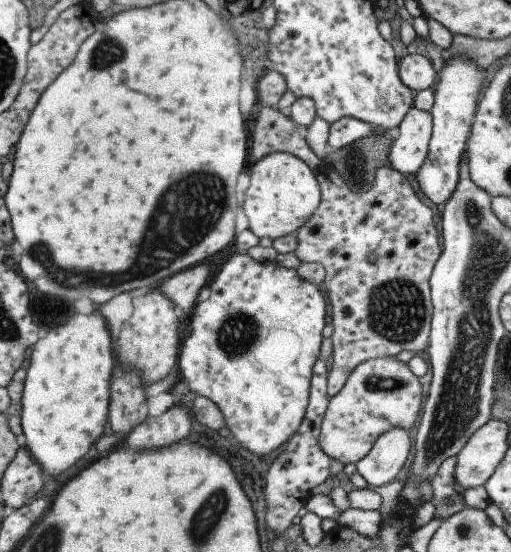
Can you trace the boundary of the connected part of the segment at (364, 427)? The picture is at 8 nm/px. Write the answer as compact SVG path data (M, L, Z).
M396 356L361 363L346 386L330 399L320 435L323 451L345 465L358 464L371 453L383 434L395 428L411 429L417 423L424 408L423 397L423 385L409 363L399 361Z

